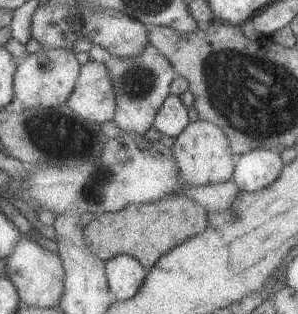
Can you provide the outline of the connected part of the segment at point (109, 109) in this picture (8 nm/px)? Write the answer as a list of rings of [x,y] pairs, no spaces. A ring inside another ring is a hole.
[[[91,59],[81,66],[81,78],[67,104],[91,123],[113,122],[118,100],[108,66]]]

